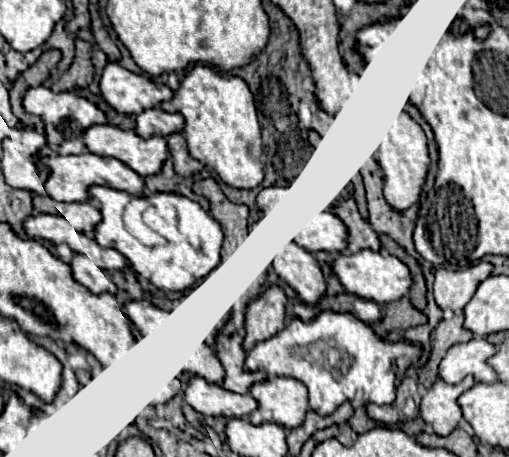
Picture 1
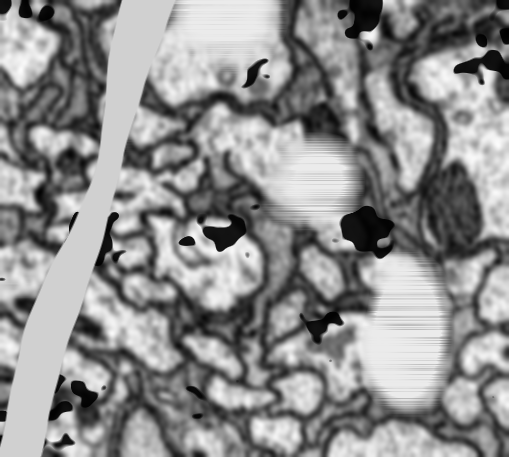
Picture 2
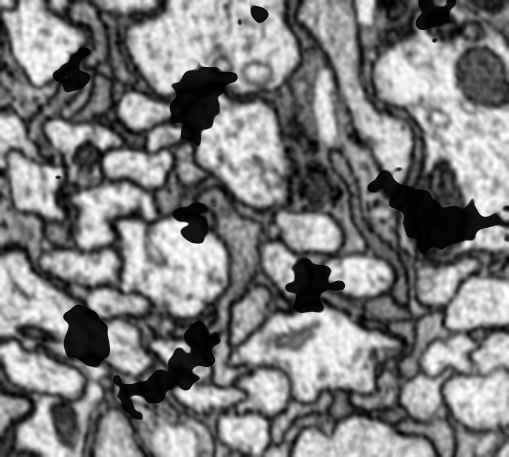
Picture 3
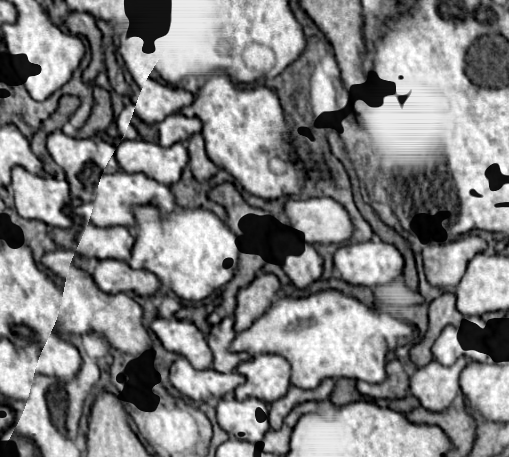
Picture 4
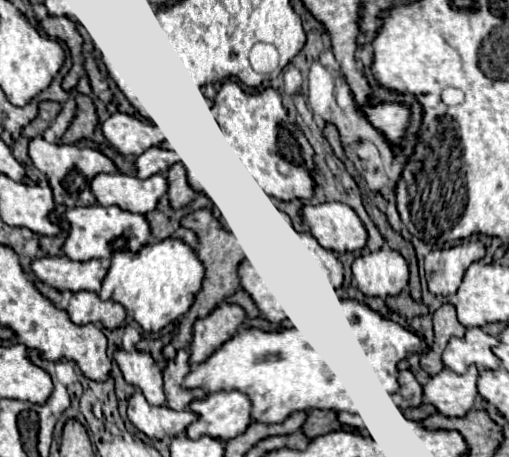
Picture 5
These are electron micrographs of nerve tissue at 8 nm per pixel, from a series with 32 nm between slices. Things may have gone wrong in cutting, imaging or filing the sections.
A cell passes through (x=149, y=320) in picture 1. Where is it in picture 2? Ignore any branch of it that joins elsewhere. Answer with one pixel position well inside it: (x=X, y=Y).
(x=211, y=351)

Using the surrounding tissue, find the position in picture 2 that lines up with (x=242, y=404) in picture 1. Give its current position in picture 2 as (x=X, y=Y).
(x=262, y=397)

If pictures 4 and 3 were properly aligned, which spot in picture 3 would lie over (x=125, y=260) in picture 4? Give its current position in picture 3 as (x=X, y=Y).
(x=116, y=286)

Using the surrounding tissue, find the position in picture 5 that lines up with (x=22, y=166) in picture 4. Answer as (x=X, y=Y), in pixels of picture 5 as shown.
(x=5, y=172)

